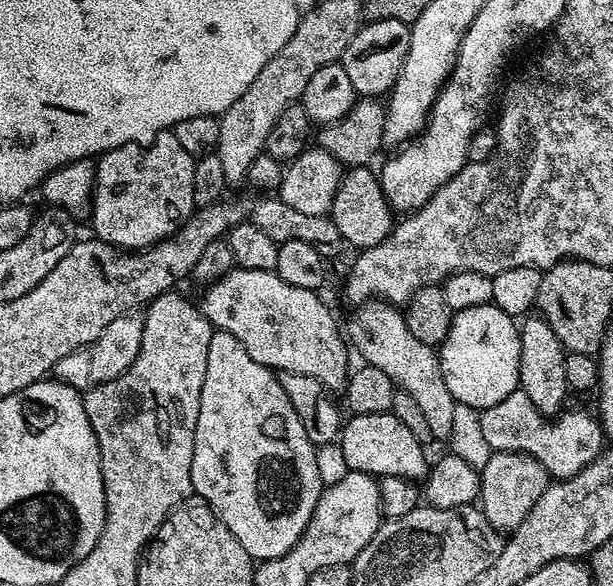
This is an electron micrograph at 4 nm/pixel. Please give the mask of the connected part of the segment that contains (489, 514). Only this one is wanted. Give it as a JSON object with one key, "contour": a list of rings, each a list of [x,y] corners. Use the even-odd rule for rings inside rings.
{"contour":[[[494,451],[490,461],[479,468],[480,473],[480,498],[478,506],[484,512],[486,521],[494,525],[501,533],[515,531],[522,521],[538,505],[538,497],[546,493],[550,482],[548,470],[534,457],[530,457],[521,451]]]}

